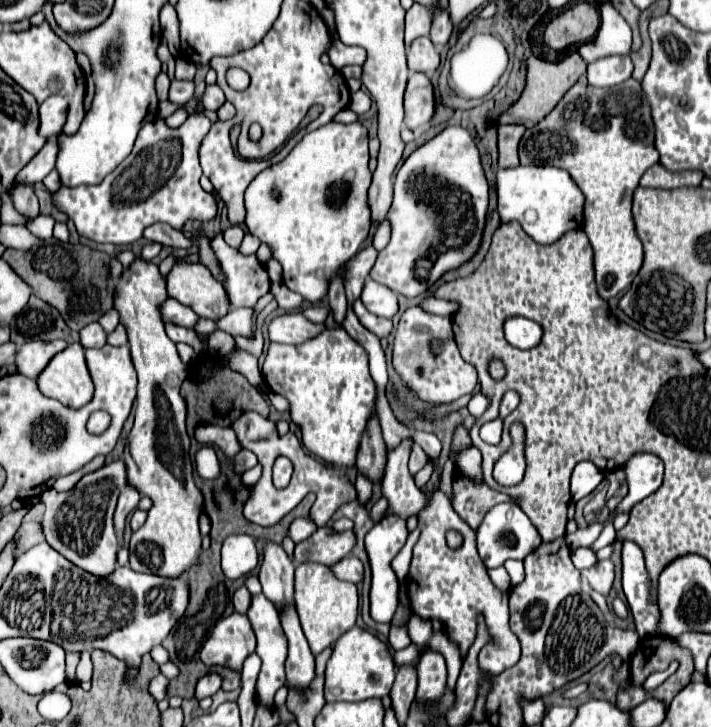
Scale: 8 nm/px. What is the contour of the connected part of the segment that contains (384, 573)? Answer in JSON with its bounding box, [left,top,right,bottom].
[365,516,407,624]

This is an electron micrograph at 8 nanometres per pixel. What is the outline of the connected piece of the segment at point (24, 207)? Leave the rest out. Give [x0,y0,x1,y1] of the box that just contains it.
[9,182,39,220]

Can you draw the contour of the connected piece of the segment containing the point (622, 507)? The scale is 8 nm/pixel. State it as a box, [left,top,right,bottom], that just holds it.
[617,452,663,512]

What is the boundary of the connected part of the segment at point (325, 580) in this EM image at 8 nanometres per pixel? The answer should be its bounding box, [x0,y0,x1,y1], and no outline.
[295,562,359,656]

